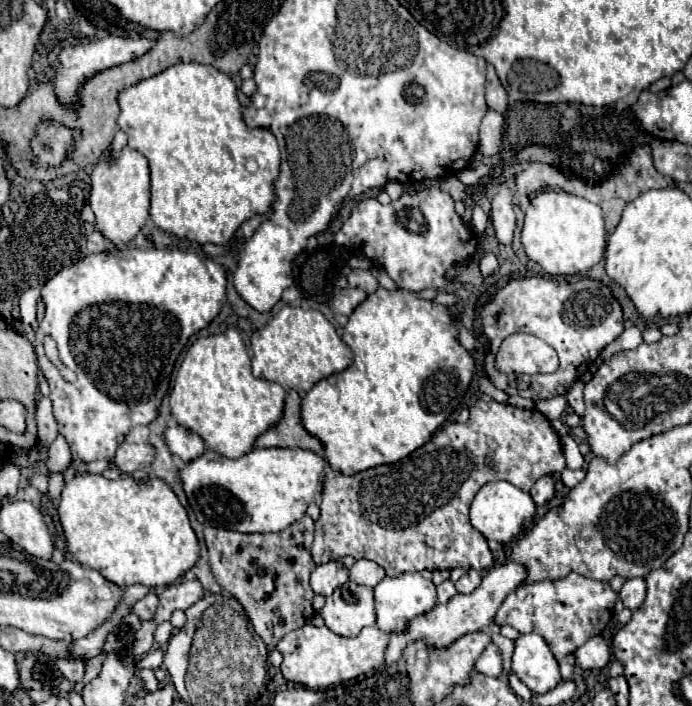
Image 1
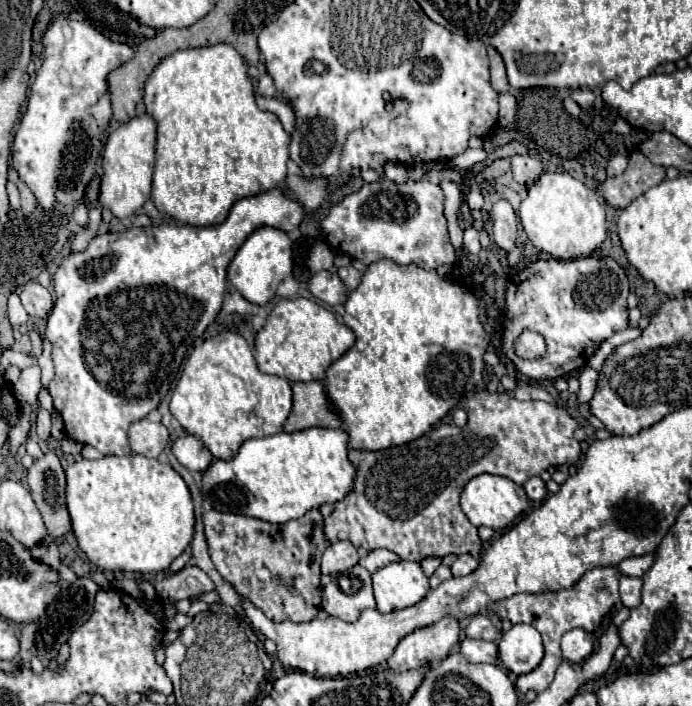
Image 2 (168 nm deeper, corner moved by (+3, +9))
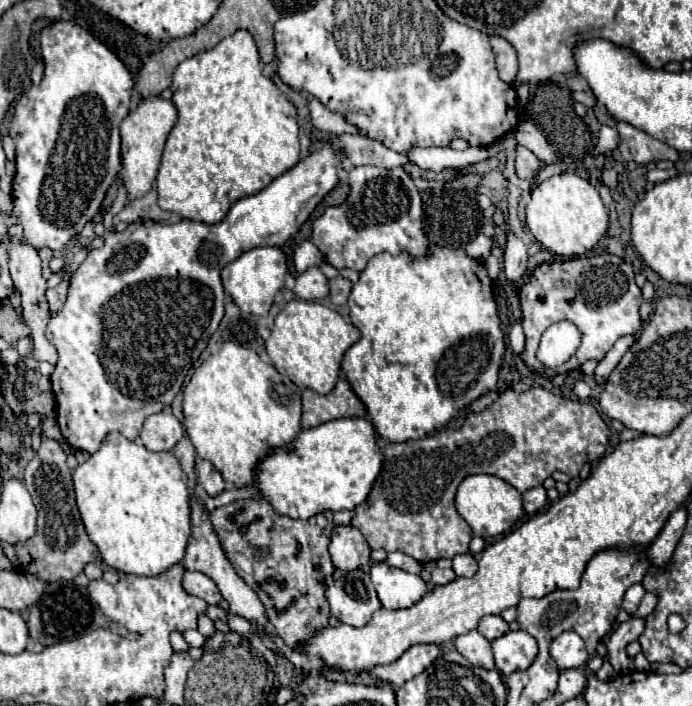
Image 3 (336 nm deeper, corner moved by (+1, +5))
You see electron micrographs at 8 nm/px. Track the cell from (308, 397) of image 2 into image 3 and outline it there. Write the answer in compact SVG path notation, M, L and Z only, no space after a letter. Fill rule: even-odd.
M338 379L330 395L318 395L312 389L302 391L302 429L318 427L320 423L342 417L364 417L366 411L358 397L350 391L346 379ZM350 401L350 411L348 411Z

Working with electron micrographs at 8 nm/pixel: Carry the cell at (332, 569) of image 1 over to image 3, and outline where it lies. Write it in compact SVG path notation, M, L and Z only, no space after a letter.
M338 525L334 527L330 557L336 569L348 573L370 563L370 547L358 529L348 525Z

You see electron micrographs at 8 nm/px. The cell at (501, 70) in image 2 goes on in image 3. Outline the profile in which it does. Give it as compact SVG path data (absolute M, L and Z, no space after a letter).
M490 37L490 45L492 45L494 55L496 55L496 69L498 69L500 79L504 83L512 85L514 77L518 73L516 51L510 47L510 43L506 43L506 39L498 39L498 37Z

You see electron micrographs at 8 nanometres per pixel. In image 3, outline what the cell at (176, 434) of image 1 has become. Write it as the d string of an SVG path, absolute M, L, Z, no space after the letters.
M196 459L194 471L196 471L196 481L198 481L198 485L204 487L208 495L214 497L214 495L218 495L218 493L224 491L224 487L226 487L226 485L224 485L224 479L222 479L222 475L212 467L210 461L206 461L206 459Z

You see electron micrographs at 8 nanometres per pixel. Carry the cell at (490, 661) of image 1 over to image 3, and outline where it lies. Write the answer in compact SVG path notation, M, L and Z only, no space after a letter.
M470 631L464 635L456 637L456 649L476 667L484 667L484 669L494 669L494 655L492 655L492 647L490 643L478 633L478 631Z

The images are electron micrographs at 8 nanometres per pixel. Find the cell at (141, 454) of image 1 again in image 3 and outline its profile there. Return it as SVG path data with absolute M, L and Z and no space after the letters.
M172 413L150 415L140 431L140 443L148 451L170 451L184 435L182 423Z

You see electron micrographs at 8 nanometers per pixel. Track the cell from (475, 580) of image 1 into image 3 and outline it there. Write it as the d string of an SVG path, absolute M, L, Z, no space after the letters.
M464 553L464 555L456 555L452 559L452 569L458 577L474 577L474 573L478 569L478 563L470 553Z

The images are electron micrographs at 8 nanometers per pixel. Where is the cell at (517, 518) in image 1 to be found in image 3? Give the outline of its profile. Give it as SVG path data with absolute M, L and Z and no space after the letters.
M470 475L466 477L456 493L456 509L464 521L472 527L472 533L484 539L494 539L514 527L526 513L522 507L522 493L518 493L510 483L494 475Z

